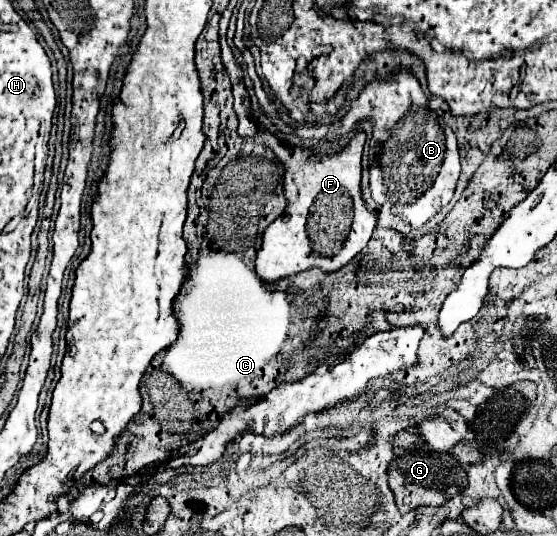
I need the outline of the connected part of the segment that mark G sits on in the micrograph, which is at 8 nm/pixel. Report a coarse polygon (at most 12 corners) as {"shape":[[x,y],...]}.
{"shape":[[397,449],[389,485],[401,513],[445,505],[467,473],[451,453]]}

